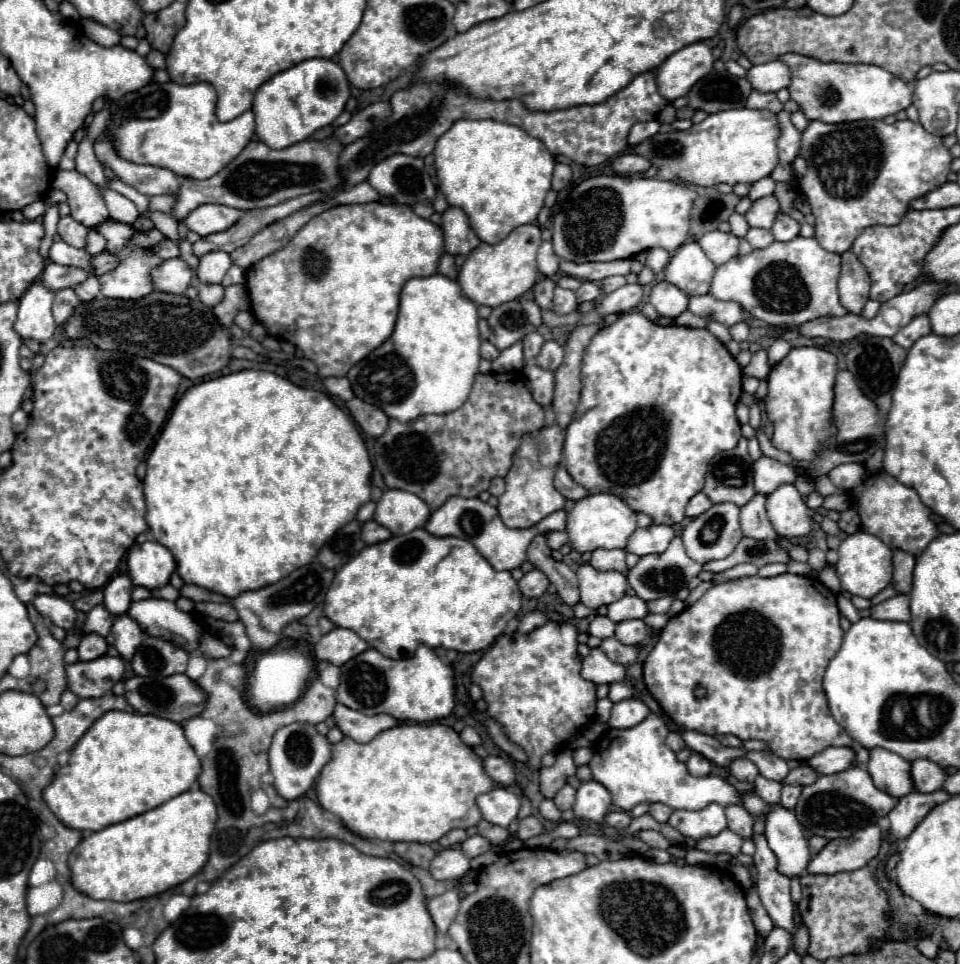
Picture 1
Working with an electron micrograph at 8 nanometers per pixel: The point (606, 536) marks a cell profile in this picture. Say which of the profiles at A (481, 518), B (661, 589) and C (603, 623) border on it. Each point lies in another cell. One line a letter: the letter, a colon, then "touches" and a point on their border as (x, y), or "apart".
A: touches (566, 521)
B: apart
C: apart

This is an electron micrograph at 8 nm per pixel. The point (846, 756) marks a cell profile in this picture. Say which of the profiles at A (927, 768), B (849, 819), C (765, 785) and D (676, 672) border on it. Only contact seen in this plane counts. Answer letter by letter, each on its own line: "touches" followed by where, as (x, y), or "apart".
A: apart
B: touches (836, 772)
C: apart
D: touches (825, 748)

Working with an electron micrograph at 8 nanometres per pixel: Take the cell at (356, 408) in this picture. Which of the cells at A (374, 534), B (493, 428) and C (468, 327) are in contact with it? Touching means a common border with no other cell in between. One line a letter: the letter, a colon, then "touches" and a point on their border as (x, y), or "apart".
A: apart
B: touches (384, 432)
C: touches (374, 405)

